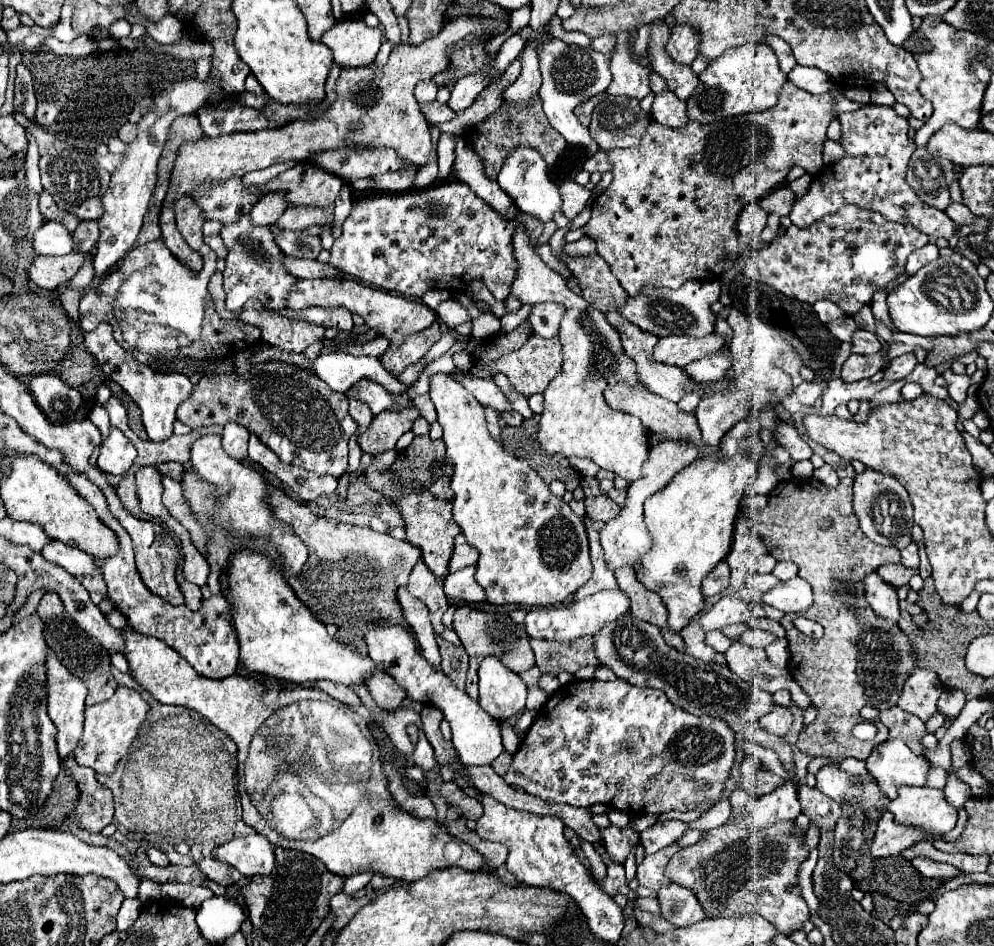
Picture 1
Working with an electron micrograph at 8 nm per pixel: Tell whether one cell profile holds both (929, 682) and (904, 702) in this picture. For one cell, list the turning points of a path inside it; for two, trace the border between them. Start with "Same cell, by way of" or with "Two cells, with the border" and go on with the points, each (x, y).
Same cell, by way of (919, 697)

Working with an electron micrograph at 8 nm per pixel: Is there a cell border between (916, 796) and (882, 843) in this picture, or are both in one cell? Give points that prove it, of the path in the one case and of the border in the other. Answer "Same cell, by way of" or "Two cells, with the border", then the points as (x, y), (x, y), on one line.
Two cells, with the border (888, 810), (892, 813), (892, 816), (895, 818), (895, 821), (899, 825), (906, 825), (910, 828), (922, 829), (926, 834), (932, 834), (933, 839)

